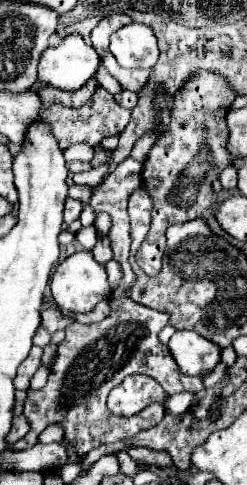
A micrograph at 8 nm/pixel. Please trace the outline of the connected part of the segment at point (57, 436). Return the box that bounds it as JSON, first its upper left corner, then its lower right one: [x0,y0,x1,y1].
[38,424,64,444]

